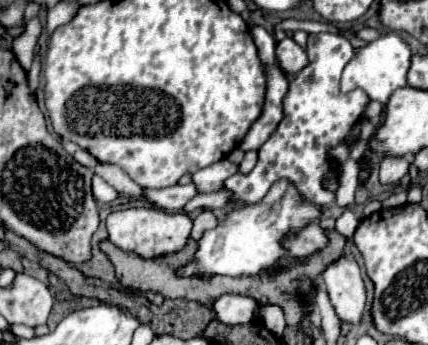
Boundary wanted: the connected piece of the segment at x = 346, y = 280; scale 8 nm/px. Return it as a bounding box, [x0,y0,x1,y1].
[324,254,366,324]

